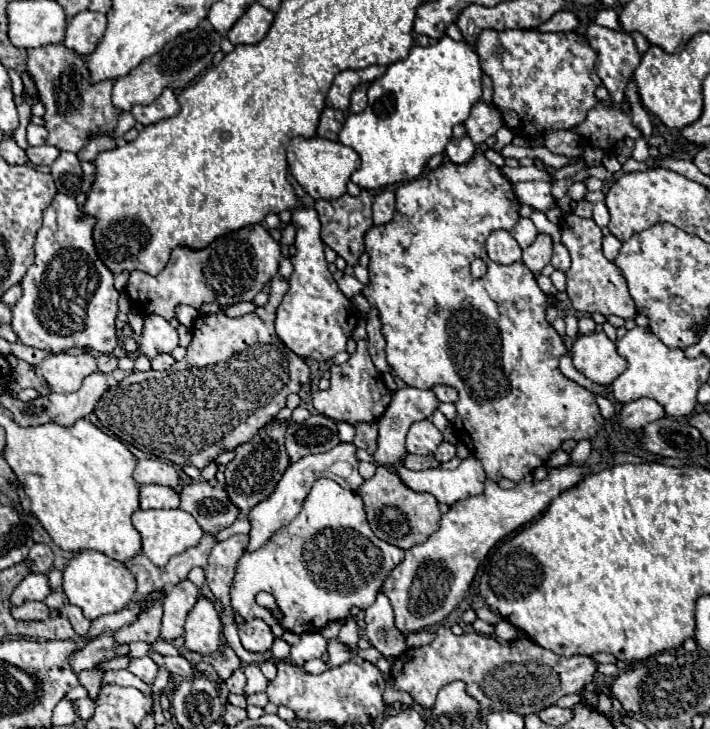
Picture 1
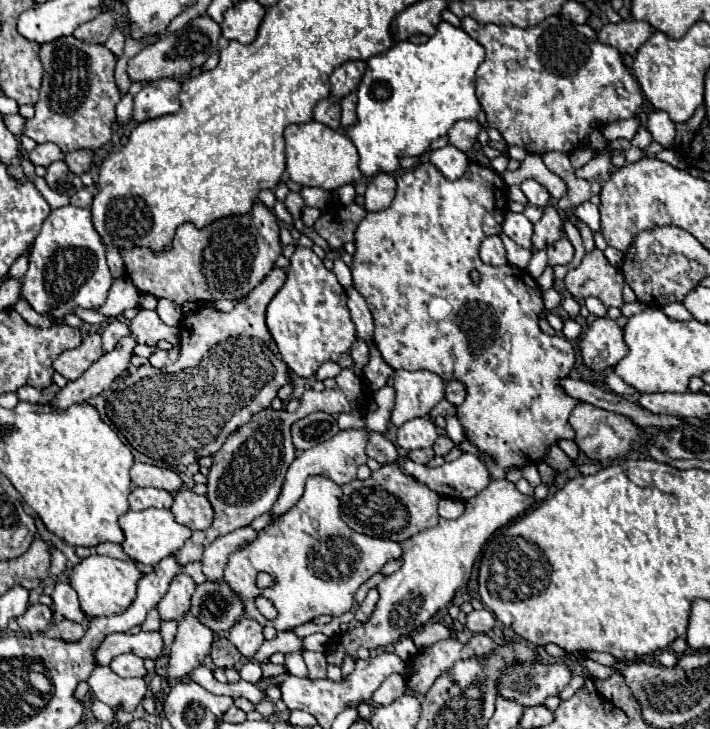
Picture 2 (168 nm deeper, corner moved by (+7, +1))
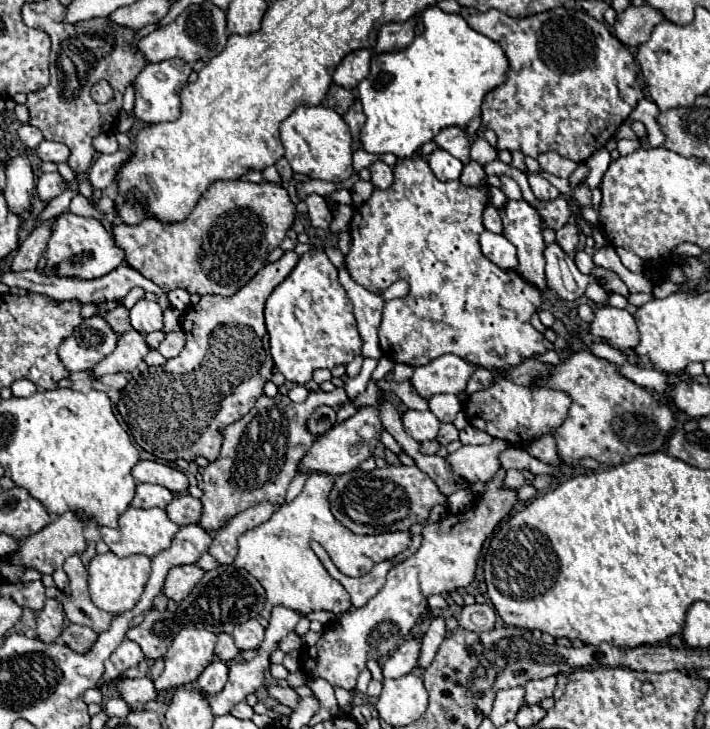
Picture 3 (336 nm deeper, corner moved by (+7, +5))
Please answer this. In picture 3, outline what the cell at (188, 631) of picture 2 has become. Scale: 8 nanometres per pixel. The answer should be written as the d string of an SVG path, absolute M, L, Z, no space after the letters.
M183 628L164 656L163 674L155 680L157 690L175 690L181 684L195 682L213 660L217 636L199 628Z

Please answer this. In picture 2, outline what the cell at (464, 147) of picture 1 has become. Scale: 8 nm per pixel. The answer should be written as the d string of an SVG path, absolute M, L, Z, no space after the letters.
M447 144L445 148L431 152L431 162L443 172L443 176L447 176L449 180L455 180L455 178L463 176L465 168L469 164L469 158L463 150L455 148L453 144Z

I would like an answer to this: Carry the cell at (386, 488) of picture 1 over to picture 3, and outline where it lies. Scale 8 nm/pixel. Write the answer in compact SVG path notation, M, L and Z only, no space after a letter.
M387 466L383 470L375 468L371 472L353 470L335 476L335 486L329 494L329 504L333 516L355 534L383 534L409 530L411 524L425 522L429 510L439 504L447 506L447 496L439 492L435 482L421 472L417 466Z

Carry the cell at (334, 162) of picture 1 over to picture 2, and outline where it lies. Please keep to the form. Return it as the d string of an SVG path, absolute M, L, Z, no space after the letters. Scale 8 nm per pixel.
M315 120L307 124L291 124L285 128L285 154L287 154L287 172L291 180L301 186L337 190L339 186L361 178L359 154L353 142L343 132L325 128Z

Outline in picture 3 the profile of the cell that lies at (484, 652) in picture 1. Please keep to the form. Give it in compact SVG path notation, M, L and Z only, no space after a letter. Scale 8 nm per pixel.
M547 676L543 680L529 680L529 684L525 684L525 702L539 704L543 698L553 696L555 684L557 684L555 676Z

